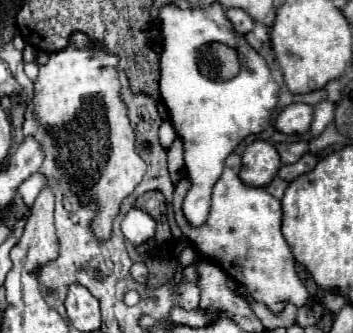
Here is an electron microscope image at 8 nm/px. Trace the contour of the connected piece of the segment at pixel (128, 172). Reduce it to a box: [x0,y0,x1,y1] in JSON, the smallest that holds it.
[32,32,148,242]

